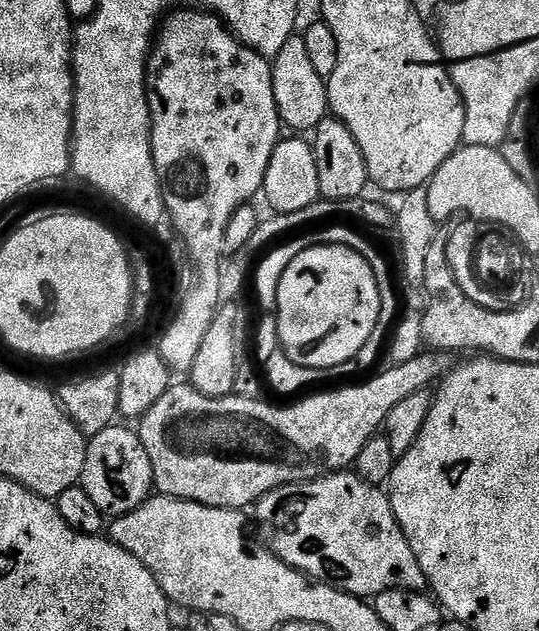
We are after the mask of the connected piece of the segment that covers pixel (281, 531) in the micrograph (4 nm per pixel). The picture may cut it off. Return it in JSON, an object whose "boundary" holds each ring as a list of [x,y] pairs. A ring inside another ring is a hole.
{"boundary":[[[351,470],[336,471],[309,483],[291,483],[274,489],[255,504],[256,519],[264,530],[267,550],[296,571],[303,571],[318,583],[329,583],[340,591],[371,600],[387,591],[429,590],[428,578],[414,557],[414,549],[406,541],[394,517],[392,503],[377,484],[368,483]]]}

